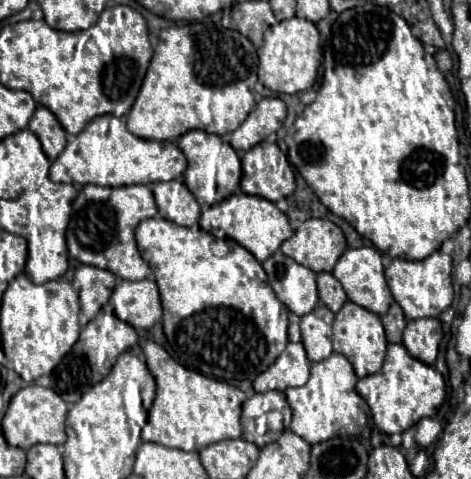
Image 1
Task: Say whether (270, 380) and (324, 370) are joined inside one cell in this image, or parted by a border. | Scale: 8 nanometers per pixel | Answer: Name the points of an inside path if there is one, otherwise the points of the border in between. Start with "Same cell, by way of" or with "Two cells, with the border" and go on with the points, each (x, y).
Two cells, with the border (285, 391), (291, 387), (304, 386), (304, 384), (308, 382), (308, 380), (310, 379), (311, 362)

